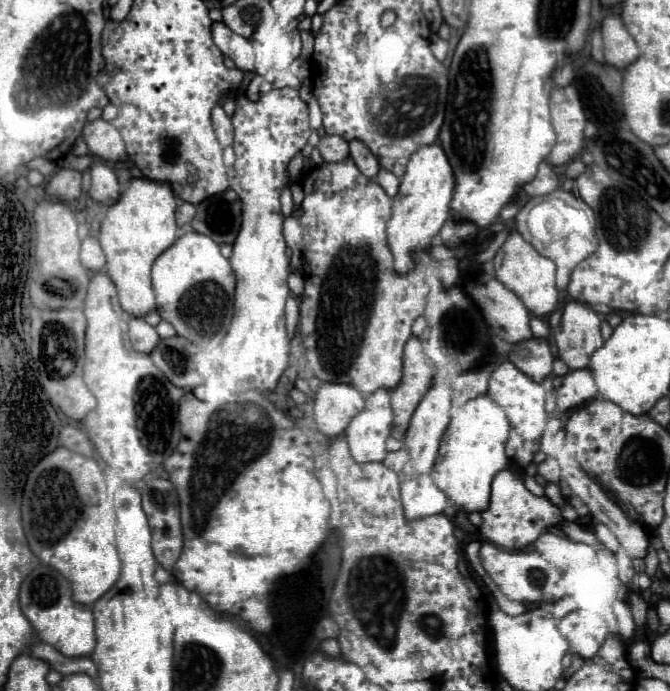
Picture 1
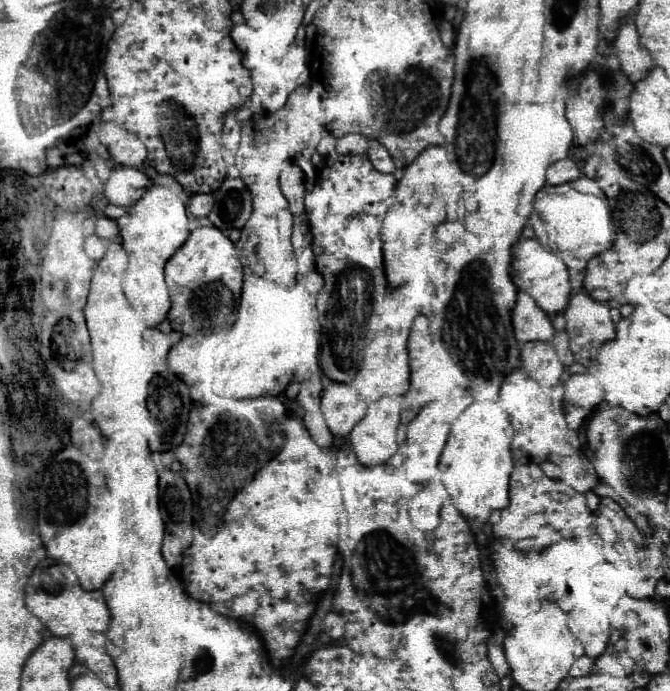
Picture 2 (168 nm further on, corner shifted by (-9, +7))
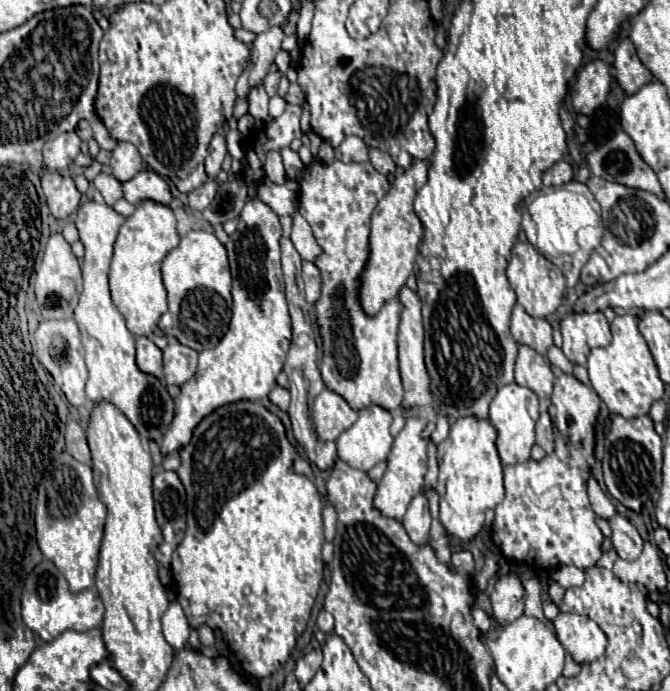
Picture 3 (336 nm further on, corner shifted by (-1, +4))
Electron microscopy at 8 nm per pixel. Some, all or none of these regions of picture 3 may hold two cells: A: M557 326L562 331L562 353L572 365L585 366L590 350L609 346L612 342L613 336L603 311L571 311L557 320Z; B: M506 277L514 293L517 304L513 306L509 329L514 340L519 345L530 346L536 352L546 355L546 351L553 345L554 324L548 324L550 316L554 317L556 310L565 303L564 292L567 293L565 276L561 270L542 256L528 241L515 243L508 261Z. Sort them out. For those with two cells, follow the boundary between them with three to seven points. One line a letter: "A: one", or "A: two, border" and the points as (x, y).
A: one
B: two, border (517, 303), (534, 317), (547, 319)

